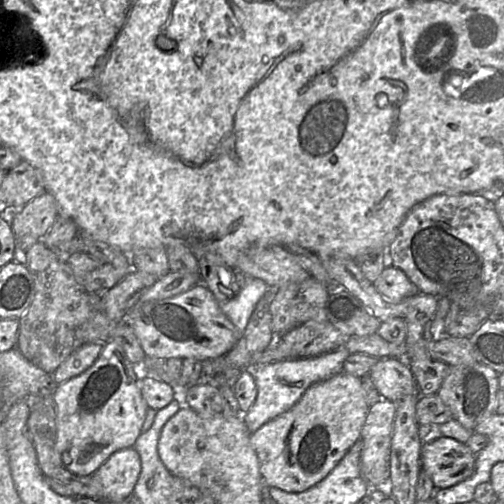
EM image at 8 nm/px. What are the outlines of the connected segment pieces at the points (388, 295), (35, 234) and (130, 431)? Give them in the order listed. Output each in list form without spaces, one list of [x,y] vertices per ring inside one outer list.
[[[393,265],[384,267],[373,285],[381,295],[390,301],[401,301],[417,294],[416,286],[407,275]]]
[[[44,191],[22,208],[10,214],[10,225],[16,238],[16,245],[26,249],[41,240],[58,216],[54,196]]]
[[[112,340],[104,344],[100,356],[91,367],[56,387],[54,402],[57,458],[67,471],[82,477],[91,476],[112,454],[134,446],[149,409],[140,389],[143,371],[143,366],[133,365],[127,359],[121,345]]]

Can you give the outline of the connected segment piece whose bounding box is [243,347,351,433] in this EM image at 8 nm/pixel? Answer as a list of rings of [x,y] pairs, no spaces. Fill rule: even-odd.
[[[339,347],[333,351],[315,357],[283,359],[263,365],[257,365],[253,369],[253,376],[257,386],[257,396],[249,410],[243,414],[243,419],[248,430],[251,433],[254,433],[266,422],[289,410],[312,384],[343,372],[344,361],[350,354],[349,350],[344,347]]]

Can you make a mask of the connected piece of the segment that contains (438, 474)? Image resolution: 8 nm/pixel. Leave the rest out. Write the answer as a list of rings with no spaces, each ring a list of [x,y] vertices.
[[[441,436],[425,442],[421,449],[421,469],[433,481],[436,489],[451,487],[475,471],[476,454],[466,445]]]

